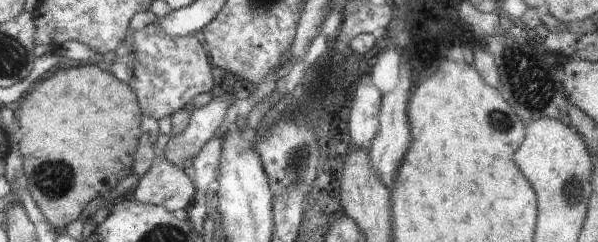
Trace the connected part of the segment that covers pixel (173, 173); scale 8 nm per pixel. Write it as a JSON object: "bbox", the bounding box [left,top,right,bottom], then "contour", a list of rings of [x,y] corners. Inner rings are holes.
{"bbox":[133,157,194,212],"contour":[[[156,157],[152,167],[137,183],[133,197],[138,202],[174,212],[189,208],[194,193],[192,177],[184,172],[184,168],[169,163],[164,157]]]}

